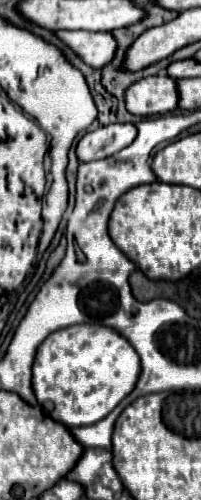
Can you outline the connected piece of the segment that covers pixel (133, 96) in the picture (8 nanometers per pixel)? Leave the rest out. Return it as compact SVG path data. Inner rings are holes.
M168 75L144 77L126 91L126 109L134 115L160 115L178 107L178 85Z

